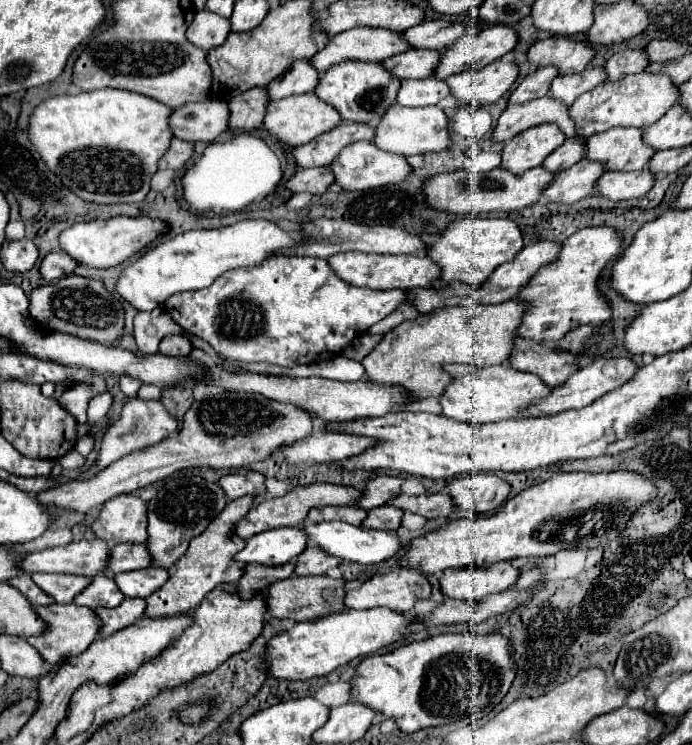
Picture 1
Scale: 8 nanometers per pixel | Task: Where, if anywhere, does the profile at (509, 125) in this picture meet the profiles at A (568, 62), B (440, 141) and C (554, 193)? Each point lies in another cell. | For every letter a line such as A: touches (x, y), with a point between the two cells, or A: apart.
A: apart
B: apart
C: apart

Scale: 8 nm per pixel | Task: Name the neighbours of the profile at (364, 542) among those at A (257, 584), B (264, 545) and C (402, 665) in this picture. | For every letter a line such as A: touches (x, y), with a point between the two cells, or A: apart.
A: apart
B: touches (306, 534)
C: apart

